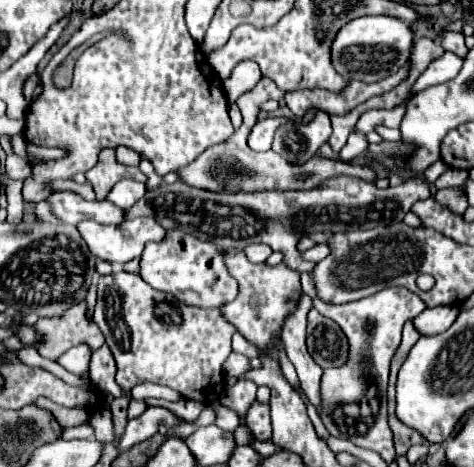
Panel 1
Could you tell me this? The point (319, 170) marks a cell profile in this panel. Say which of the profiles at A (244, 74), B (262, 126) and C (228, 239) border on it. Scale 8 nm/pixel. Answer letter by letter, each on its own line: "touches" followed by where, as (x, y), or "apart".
A: touches (248, 91)
B: touches (247, 142)
C: touches (277, 189)

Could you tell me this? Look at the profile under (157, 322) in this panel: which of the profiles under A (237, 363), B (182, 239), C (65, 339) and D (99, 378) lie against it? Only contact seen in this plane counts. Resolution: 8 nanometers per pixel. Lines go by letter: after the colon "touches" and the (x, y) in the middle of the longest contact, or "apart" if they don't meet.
A: touches (223, 362)
B: touches (174, 295)
C: touches (100, 329)
D: touches (116, 369)

